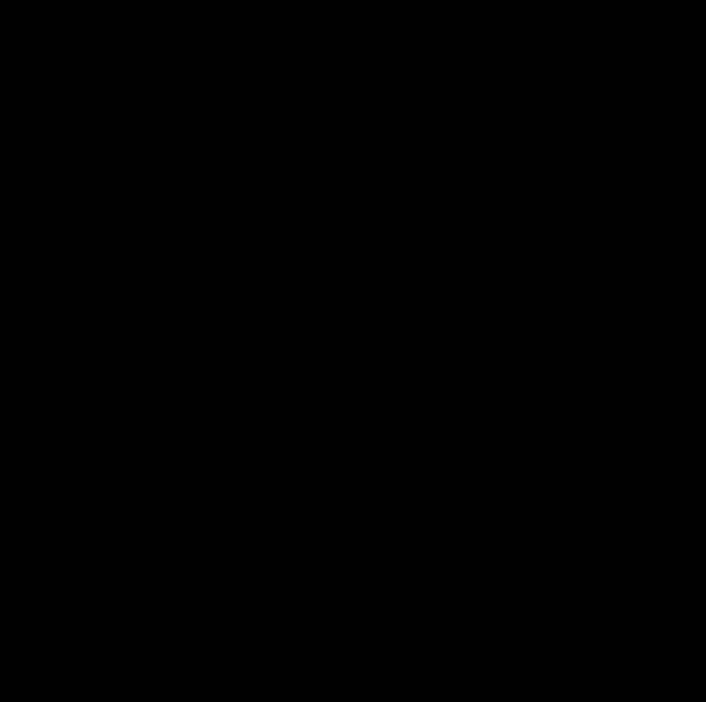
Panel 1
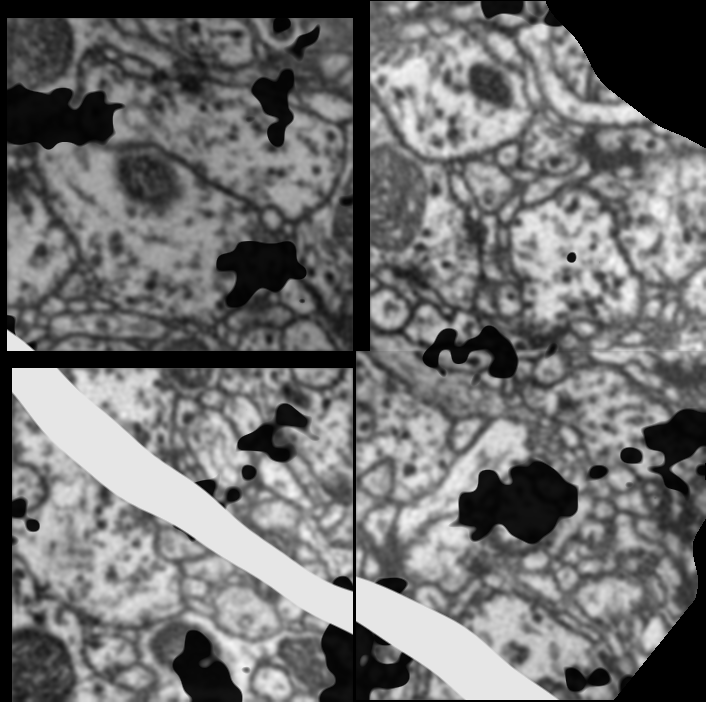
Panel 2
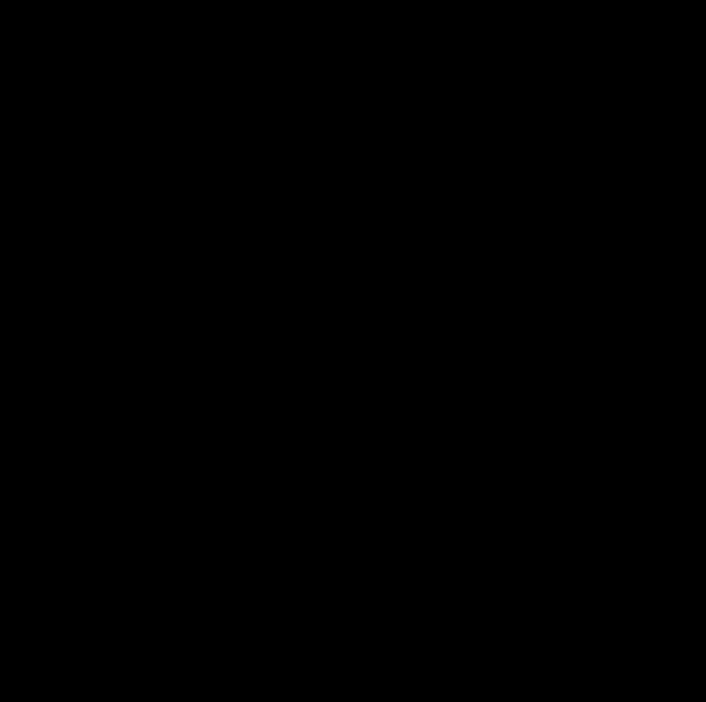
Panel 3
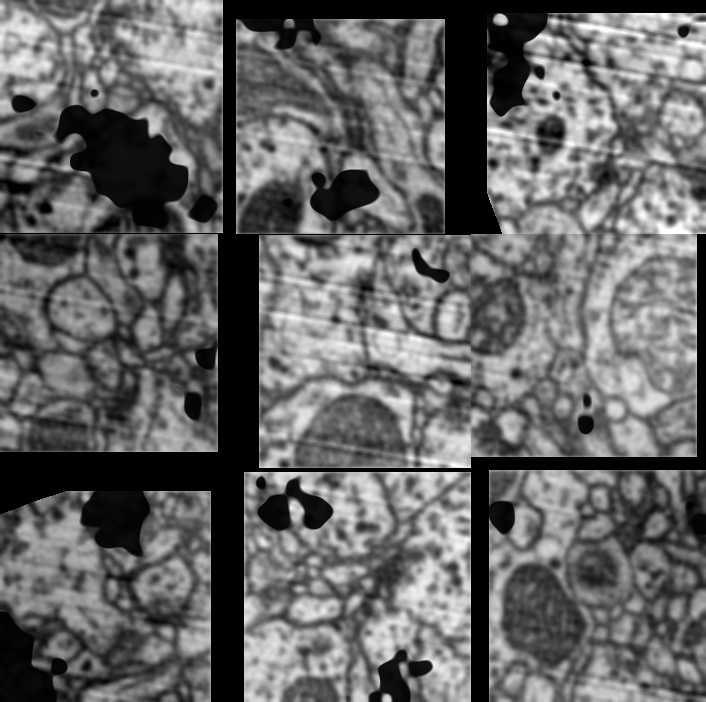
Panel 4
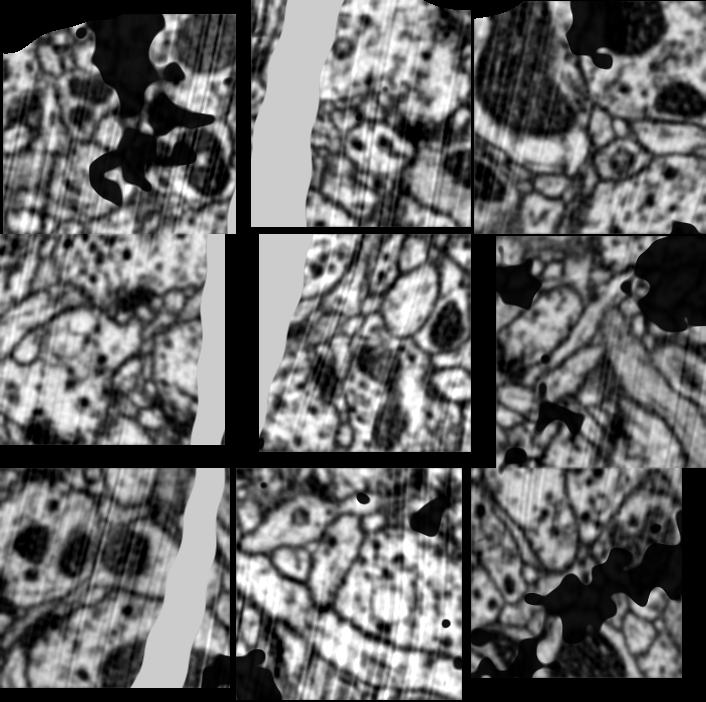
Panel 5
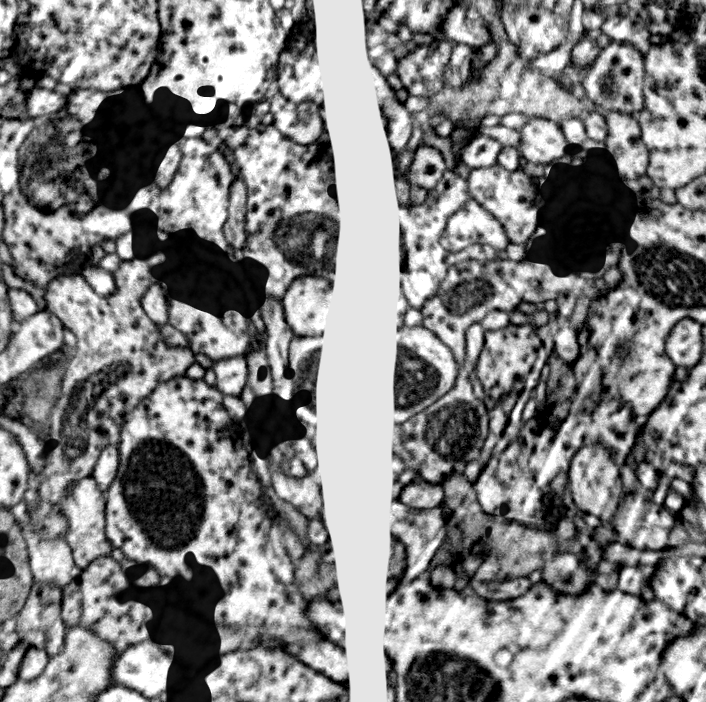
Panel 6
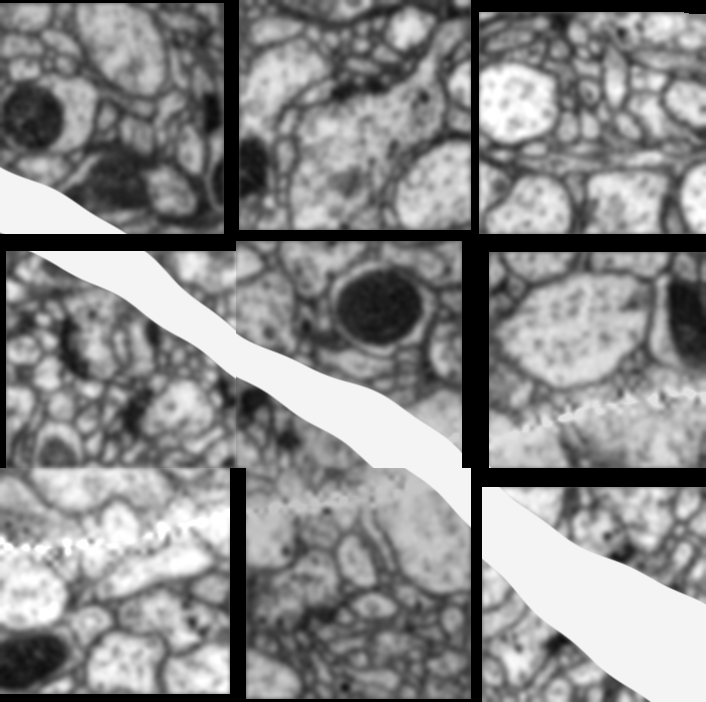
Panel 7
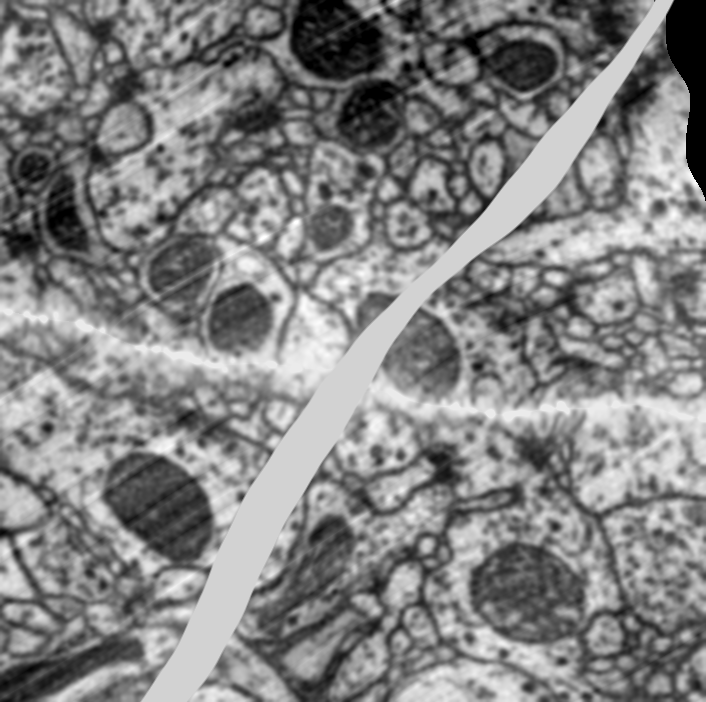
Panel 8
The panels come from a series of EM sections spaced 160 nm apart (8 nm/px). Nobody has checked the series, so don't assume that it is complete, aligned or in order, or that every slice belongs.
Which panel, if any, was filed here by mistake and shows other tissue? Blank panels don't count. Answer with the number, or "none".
7

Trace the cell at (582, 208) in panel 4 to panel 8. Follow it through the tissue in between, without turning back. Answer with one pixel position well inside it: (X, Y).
(77, 47)

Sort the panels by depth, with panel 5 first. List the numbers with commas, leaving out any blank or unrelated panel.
5, 6, 8, 4, 2

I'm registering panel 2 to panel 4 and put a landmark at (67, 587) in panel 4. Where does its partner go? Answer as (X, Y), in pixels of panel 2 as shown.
(493, 621)

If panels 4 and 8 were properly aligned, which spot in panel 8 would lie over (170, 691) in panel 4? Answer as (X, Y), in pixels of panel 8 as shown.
(501, 270)

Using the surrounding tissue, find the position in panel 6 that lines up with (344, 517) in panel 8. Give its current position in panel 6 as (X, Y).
(163, 347)

